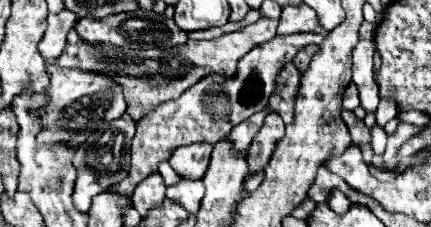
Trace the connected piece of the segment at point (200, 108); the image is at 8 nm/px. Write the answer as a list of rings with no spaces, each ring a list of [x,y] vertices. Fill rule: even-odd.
[[[291,33],[291,35],[275,35],[273,41],[261,43],[251,49],[245,57],[241,57],[235,77],[227,79],[221,75],[211,75],[195,83],[187,89],[179,99],[161,103],[157,109],[147,113],[137,123],[137,133],[131,145],[131,169],[129,175],[117,185],[117,191],[131,195],[133,189],[157,171],[161,161],[167,161],[173,155],[173,149],[191,143],[217,143],[229,135],[229,131],[249,119],[253,113],[267,107],[271,93],[275,91],[275,79],[281,67],[295,57],[299,49],[307,43],[321,43],[325,37],[319,33]]]

